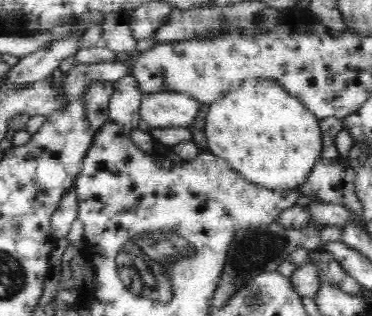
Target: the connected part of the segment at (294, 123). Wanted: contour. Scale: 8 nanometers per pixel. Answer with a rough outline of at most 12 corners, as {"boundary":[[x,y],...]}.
{"boundary":[[272,80],[212,102],[209,152],[295,190],[321,158],[318,118]]}

